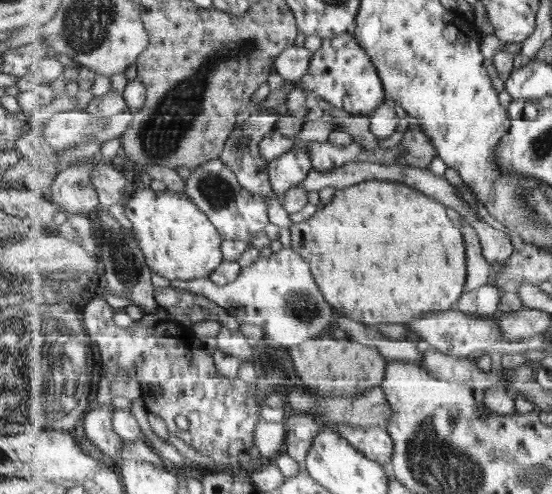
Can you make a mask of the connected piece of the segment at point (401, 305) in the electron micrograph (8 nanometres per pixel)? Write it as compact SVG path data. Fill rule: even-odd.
M373 179L336 189L329 203L308 219L293 223L289 233L290 249L311 264L313 280L325 294L325 300L351 320L405 325L428 313L452 310L464 294L468 257L462 228L447 216L443 203L415 187Z

